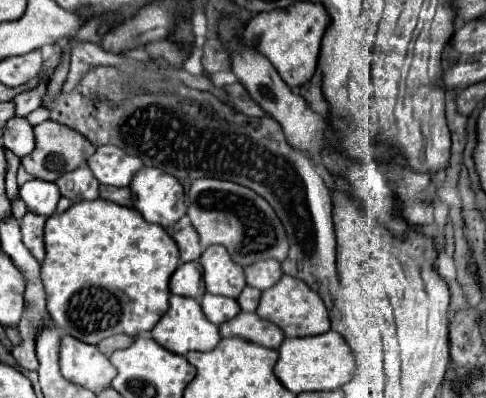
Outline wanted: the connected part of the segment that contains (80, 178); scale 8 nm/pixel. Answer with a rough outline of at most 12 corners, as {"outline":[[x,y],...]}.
{"outline":[[88,168],[56,180],[60,194],[72,202],[98,198],[98,184]]}

